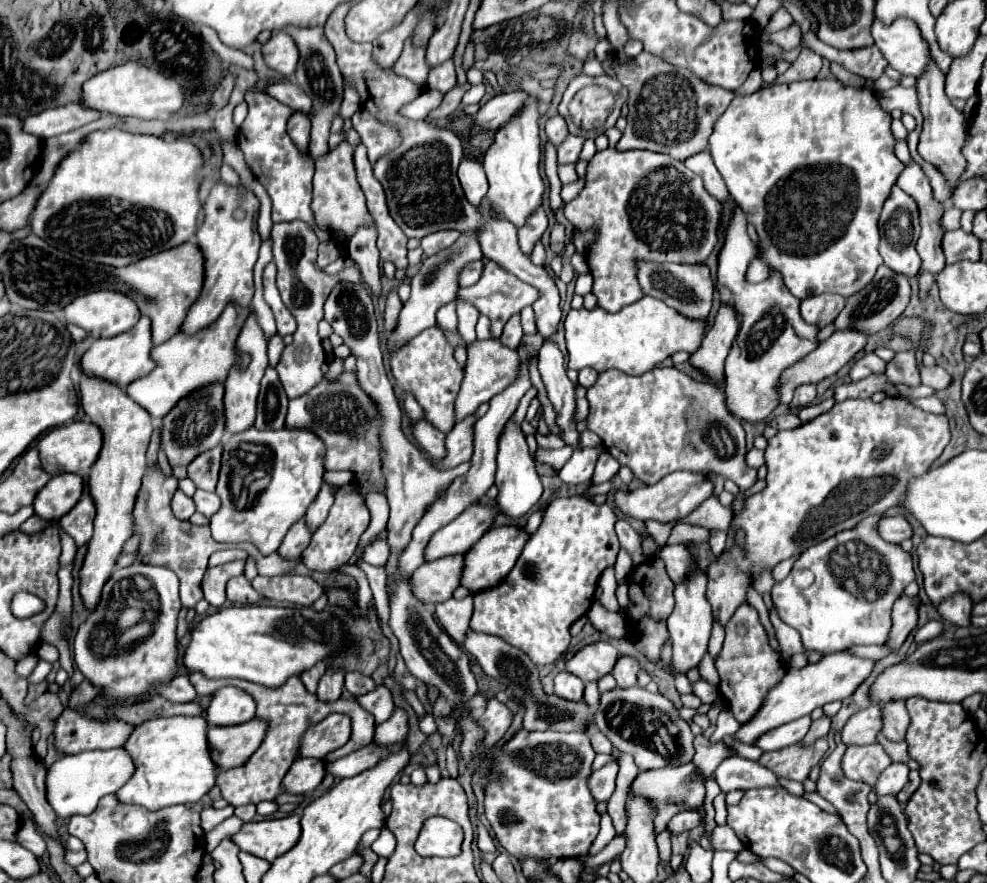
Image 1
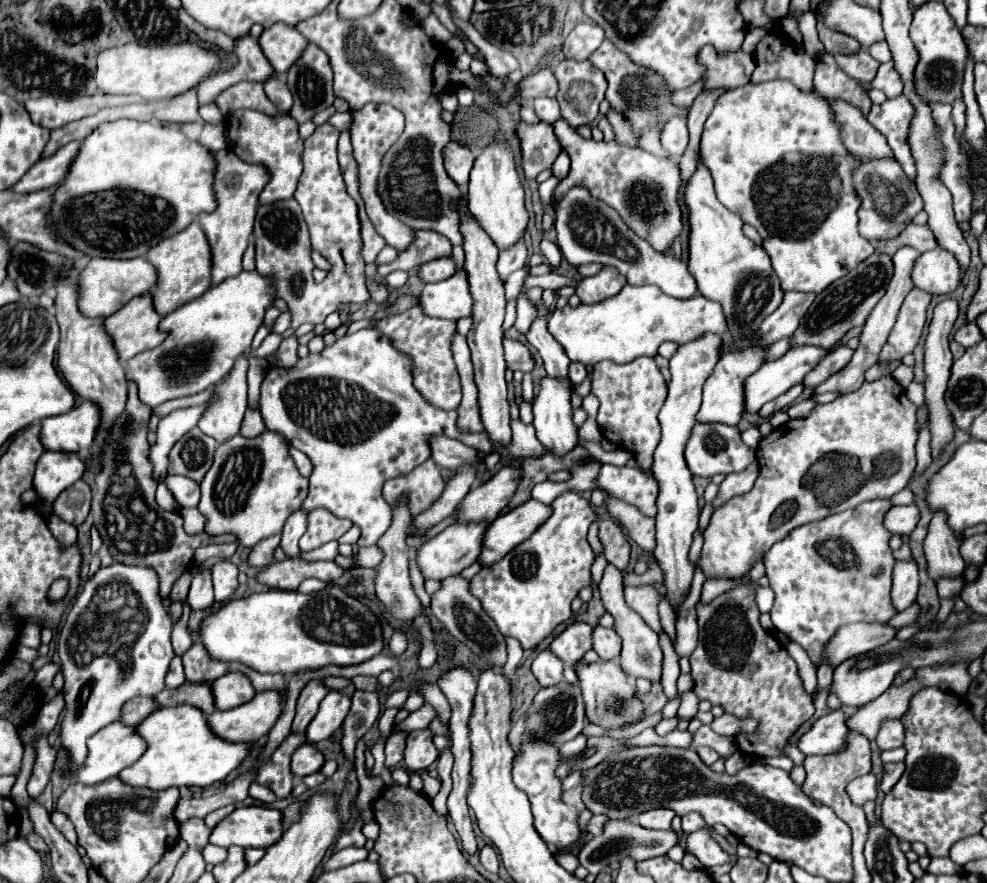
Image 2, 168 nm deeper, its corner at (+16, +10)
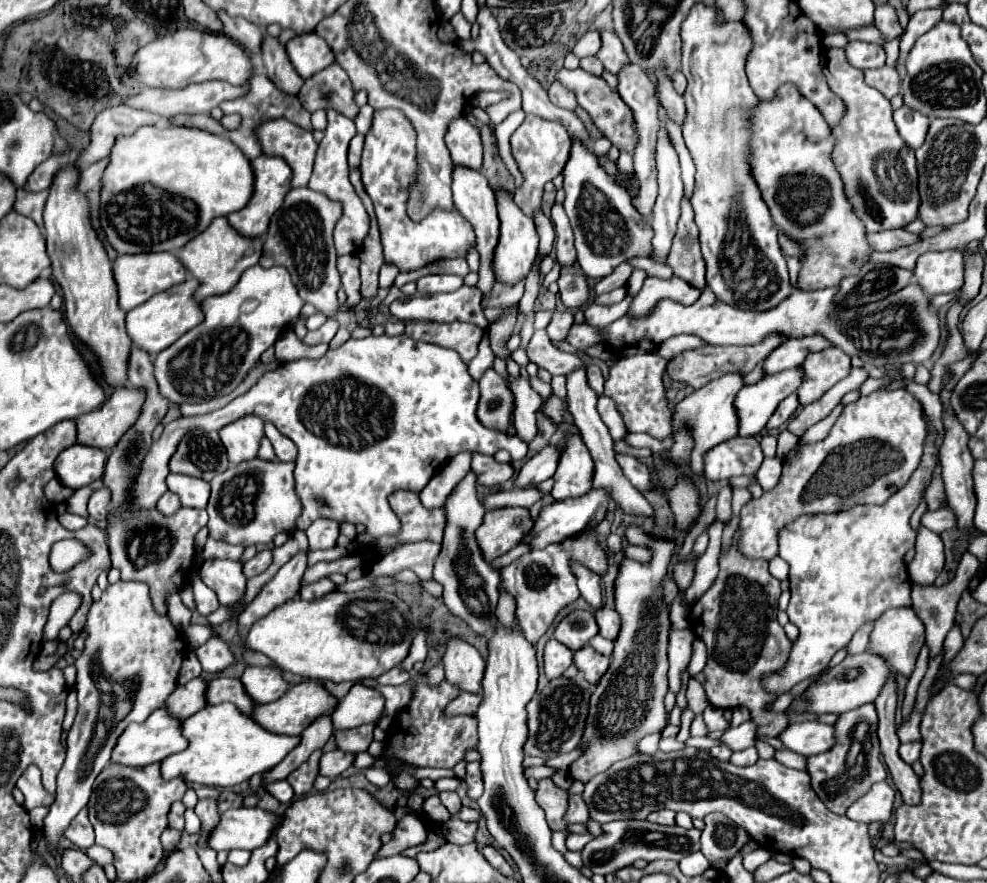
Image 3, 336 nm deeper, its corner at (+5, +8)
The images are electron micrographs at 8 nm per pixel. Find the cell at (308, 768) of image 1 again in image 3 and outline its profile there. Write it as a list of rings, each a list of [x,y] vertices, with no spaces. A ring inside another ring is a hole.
[[[341,749],[323,753],[321,759],[319,759],[319,775],[325,775],[325,777],[329,777],[329,779],[335,779],[339,773],[343,773],[347,767],[351,767],[353,757],[355,757],[355,755],[345,753],[345,751],[341,751]]]

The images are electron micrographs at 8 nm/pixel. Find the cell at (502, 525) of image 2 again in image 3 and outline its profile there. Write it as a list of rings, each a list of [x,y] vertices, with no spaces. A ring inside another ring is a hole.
[[[591,489],[583,497],[567,499],[567,501],[555,501],[551,505],[545,505],[539,511],[539,517],[535,519],[531,531],[521,539],[521,545],[529,545],[531,549],[543,549],[543,547],[547,547],[551,543],[561,543],[563,539],[579,535],[587,527],[597,527],[601,523],[601,519],[605,517],[607,503],[609,503],[609,495],[605,491]]]

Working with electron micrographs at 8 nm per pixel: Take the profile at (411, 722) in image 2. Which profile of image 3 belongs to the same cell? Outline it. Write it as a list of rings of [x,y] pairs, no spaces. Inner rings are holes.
[[[461,693],[459,697],[455,697],[447,707],[445,707],[445,715],[473,715],[477,711],[481,703],[481,695],[469,695],[469,693]]]

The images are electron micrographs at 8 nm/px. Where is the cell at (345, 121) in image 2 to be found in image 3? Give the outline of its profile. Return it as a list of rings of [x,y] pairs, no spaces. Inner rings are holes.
[[[363,105],[353,121],[357,125],[357,133],[365,135],[369,131],[369,127],[371,127],[371,121],[373,121],[373,109],[369,105]]]

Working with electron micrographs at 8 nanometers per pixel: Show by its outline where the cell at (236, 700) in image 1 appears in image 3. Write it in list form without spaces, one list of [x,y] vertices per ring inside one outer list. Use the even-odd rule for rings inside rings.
[[[247,667],[241,675],[241,683],[245,693],[257,705],[271,703],[289,689],[289,683],[281,679],[281,671],[271,667]]]

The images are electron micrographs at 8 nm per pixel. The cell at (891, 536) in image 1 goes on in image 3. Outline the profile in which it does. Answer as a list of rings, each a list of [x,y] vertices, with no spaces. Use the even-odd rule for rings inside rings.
[[[937,509],[937,511],[925,511],[919,521],[923,527],[941,533],[945,529],[955,529],[955,515],[951,509]]]

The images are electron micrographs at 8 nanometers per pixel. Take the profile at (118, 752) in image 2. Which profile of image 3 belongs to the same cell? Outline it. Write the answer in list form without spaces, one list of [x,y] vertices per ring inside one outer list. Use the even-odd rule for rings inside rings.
[[[165,709],[153,711],[147,721],[143,723],[131,723],[117,739],[115,749],[111,751],[111,763],[119,763],[123,767],[145,767],[151,763],[157,763],[159,759],[165,759],[173,753],[179,753],[187,747],[187,741],[181,735],[179,721],[169,717]]]

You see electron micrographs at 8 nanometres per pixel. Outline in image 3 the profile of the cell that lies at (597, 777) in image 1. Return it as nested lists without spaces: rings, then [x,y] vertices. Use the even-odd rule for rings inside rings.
[[[571,795],[565,821],[567,823],[587,823],[589,821],[589,811],[587,811],[587,805],[583,803],[583,795]]]

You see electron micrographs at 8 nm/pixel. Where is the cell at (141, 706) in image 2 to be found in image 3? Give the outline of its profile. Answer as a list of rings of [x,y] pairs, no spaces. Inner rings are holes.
[[[197,677],[189,681],[187,685],[179,685],[163,703],[163,709],[175,719],[185,719],[199,709],[203,709],[205,703],[205,679]]]

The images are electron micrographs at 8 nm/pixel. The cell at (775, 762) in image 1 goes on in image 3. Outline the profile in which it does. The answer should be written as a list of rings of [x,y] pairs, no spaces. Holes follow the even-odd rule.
[[[735,543],[731,545],[729,553],[719,557],[719,565],[721,565],[719,577],[715,579],[711,589],[705,591],[691,605],[691,611],[689,611],[691,629],[697,637],[703,639],[703,643],[707,645],[707,651],[709,651],[709,659],[703,669],[703,673],[705,673],[703,687],[705,687],[707,699],[713,707],[719,707],[719,709],[731,707],[731,705],[745,705],[751,711],[751,721],[757,727],[757,737],[777,737],[779,731],[783,731],[783,727],[787,727],[789,719],[785,713],[777,713],[769,707],[769,703],[773,703],[777,699],[777,695],[771,695],[769,691],[765,691],[763,677],[767,677],[771,673],[779,673],[785,667],[785,663],[789,659],[789,651],[793,647],[793,643],[787,639],[783,627],[777,623],[777,599],[781,595],[779,581],[769,573],[767,561],[743,559],[743,555],[735,549]]]

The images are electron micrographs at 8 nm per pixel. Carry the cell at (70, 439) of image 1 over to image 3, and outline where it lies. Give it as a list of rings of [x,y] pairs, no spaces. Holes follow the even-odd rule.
[[[131,387],[117,389],[101,409],[85,413],[75,419],[77,443],[97,449],[111,449],[119,437],[135,423],[143,393]]]

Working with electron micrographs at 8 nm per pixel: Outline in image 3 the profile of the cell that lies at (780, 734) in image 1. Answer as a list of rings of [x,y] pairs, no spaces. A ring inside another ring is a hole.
[[[707,707],[703,711],[703,717],[705,717],[705,723],[711,731],[727,731],[731,727],[731,721],[727,721],[721,715],[721,709],[717,709],[717,707]]]

